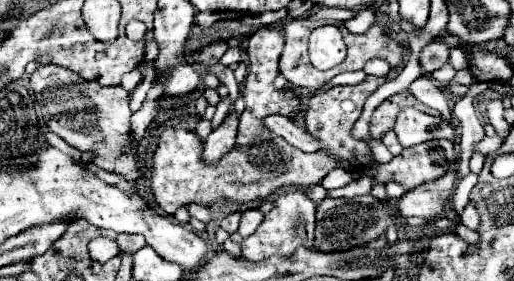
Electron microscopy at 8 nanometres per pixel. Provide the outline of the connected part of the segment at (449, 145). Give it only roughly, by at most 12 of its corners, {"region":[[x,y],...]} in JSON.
{"region":[[451,140],[405,148],[379,164],[379,182],[411,190],[455,164]]}

